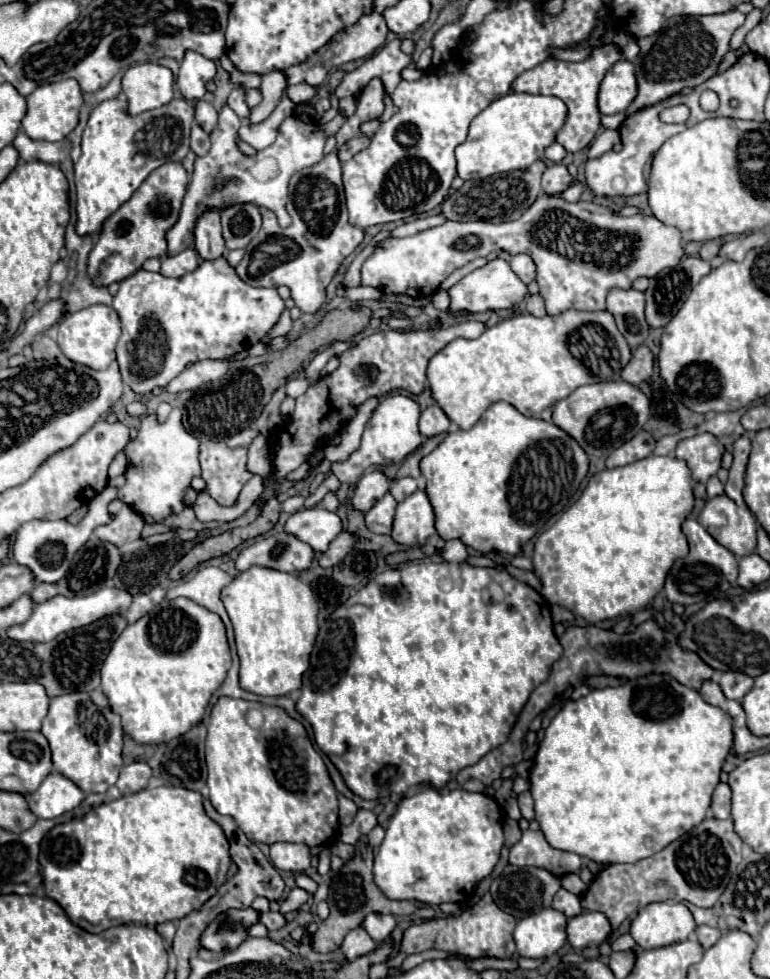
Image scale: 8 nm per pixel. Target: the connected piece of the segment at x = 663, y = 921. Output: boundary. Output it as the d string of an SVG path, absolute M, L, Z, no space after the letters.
M663 901L651 903L637 913L631 923L631 937L639 947L655 949L687 941L695 927L693 915L683 903Z

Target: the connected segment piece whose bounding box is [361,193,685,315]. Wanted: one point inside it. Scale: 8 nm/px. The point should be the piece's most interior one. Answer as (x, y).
(582, 251)

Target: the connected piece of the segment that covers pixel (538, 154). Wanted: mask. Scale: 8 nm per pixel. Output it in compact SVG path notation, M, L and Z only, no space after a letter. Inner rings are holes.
M509 93L481 111L469 127L467 141L455 149L457 173L461 179L483 179L493 173L527 169L543 159L543 151L555 143L555 135L565 123L567 105L557 97Z

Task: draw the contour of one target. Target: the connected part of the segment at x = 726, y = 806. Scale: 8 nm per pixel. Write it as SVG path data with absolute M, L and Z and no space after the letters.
M719 783L715 787L711 801L711 815L717 819L731 817L731 789L727 783Z

